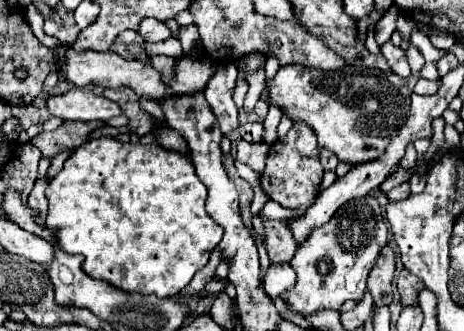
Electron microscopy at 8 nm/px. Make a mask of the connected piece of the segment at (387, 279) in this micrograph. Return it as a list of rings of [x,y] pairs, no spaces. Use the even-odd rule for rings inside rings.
[[[386,245],[380,253],[380,257],[376,259],[370,275],[368,275],[368,291],[374,297],[374,305],[390,305],[392,301],[392,279],[394,279],[394,269],[396,269],[396,261],[394,261],[394,251],[390,245]]]

